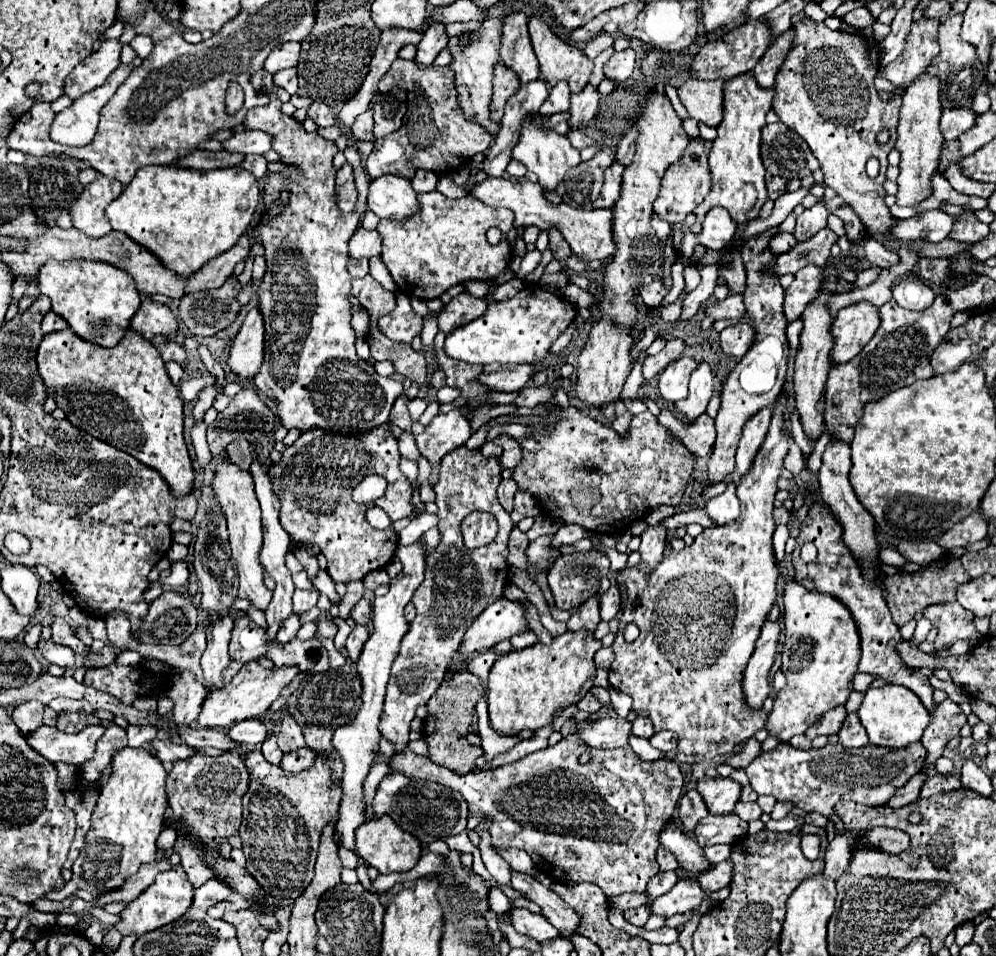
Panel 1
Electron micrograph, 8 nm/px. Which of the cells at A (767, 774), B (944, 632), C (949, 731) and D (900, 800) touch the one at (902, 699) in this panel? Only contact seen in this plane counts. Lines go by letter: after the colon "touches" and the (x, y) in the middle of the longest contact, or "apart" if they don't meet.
A: touches (893, 748)
B: apart
C: touches (926, 726)
D: apart

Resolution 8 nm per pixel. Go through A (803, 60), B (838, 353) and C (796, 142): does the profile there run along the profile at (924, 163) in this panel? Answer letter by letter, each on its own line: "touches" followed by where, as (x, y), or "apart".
A: touches (898, 122)
B: apart
C: apart

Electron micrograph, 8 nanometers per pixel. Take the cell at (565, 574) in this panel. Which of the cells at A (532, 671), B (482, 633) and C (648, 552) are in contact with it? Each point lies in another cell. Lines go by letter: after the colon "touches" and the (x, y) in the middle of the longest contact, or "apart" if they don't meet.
A: apart
B: apart
C: apart

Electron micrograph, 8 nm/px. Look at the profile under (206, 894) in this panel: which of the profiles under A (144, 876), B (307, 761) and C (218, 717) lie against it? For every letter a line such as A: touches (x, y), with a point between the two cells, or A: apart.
A: apart
B: apart
C: apart

